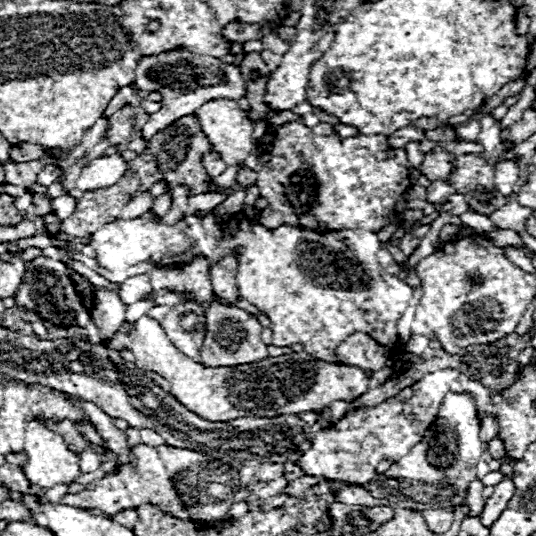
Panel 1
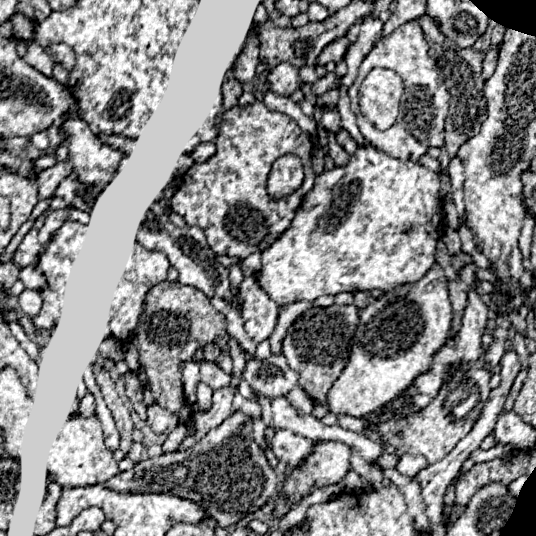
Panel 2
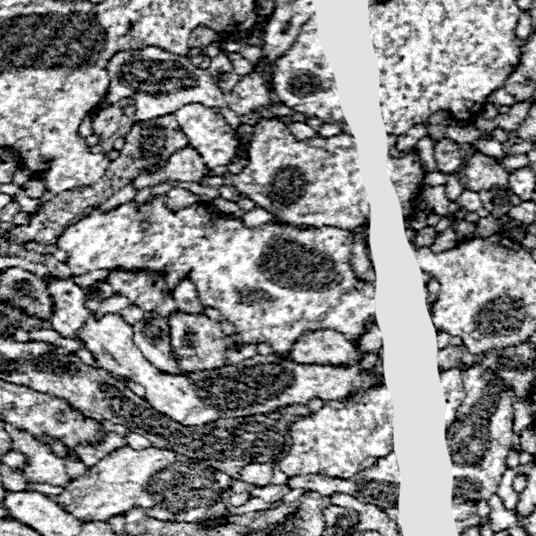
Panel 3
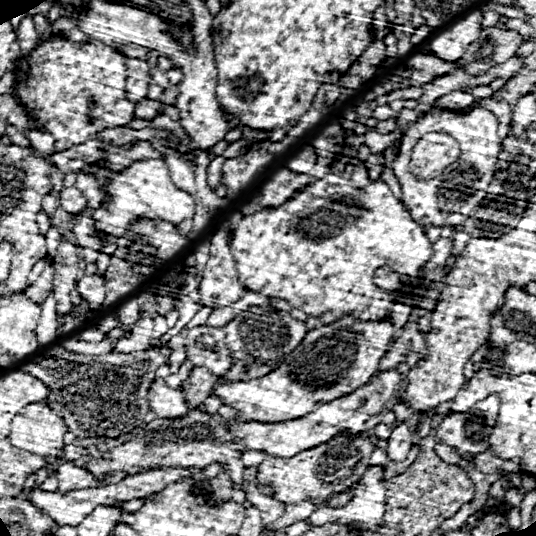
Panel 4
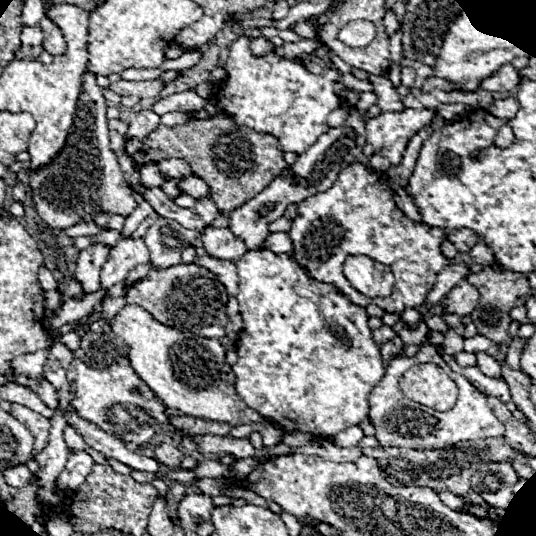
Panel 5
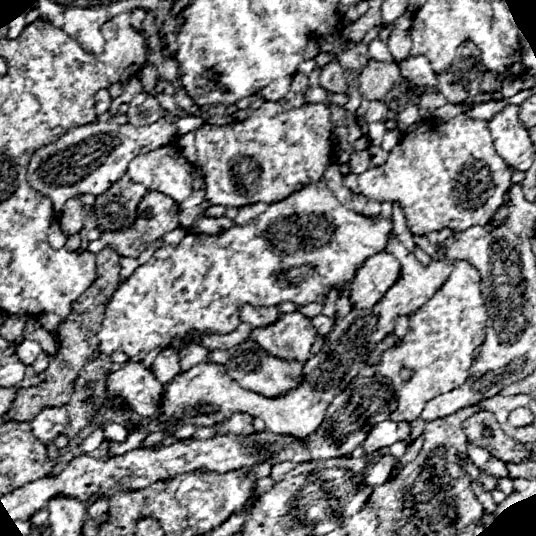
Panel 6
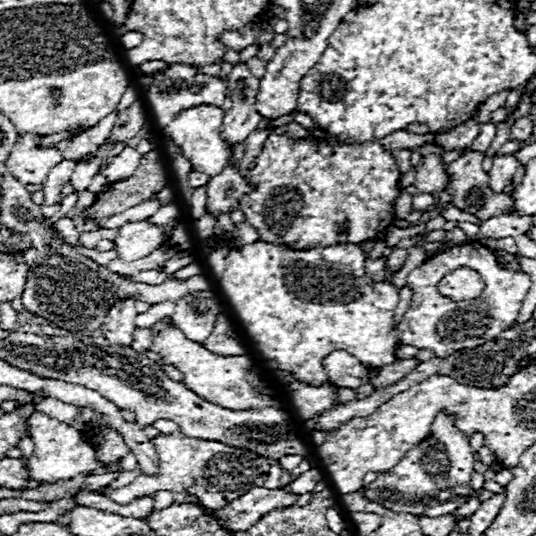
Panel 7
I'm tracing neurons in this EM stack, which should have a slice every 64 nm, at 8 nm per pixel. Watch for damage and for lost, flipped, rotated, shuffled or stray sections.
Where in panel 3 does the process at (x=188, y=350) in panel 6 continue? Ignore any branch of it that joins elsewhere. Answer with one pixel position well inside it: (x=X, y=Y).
(x=115, y=303)

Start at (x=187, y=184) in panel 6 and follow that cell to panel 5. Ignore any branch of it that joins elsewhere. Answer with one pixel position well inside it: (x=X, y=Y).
(x=284, y=99)

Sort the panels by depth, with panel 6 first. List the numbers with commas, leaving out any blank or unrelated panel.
6, 3, 1, 7, 4, 2, 5

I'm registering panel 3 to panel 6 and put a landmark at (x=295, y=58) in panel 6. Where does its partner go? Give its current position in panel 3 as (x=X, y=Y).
(x=423, y=111)

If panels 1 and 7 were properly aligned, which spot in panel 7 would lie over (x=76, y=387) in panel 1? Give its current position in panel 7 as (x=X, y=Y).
(x=87, y=381)

